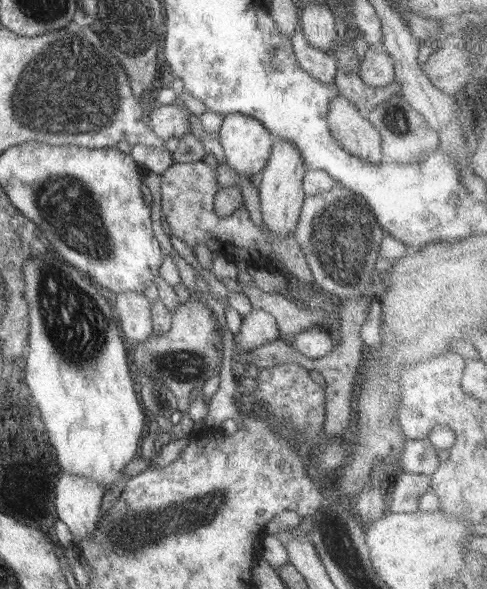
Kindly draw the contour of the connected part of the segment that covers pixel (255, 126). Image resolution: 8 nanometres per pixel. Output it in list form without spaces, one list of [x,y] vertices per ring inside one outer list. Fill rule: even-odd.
[[[242,113],[224,115],[219,136],[226,162],[235,173],[248,176],[266,168],[273,136],[260,121]]]

